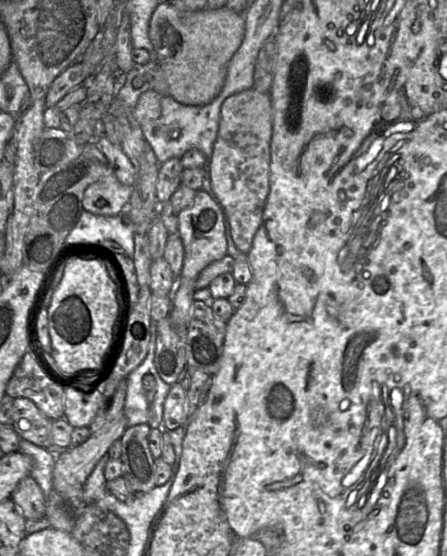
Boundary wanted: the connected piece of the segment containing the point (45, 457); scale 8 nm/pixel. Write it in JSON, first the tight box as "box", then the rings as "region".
{"box":[18,438,56,498],"region":[[[22,438],[19,441],[18,451],[31,457],[32,470],[30,475],[36,480],[45,498],[47,498],[47,495],[54,490],[52,486],[52,472],[56,455],[50,450]]]}

